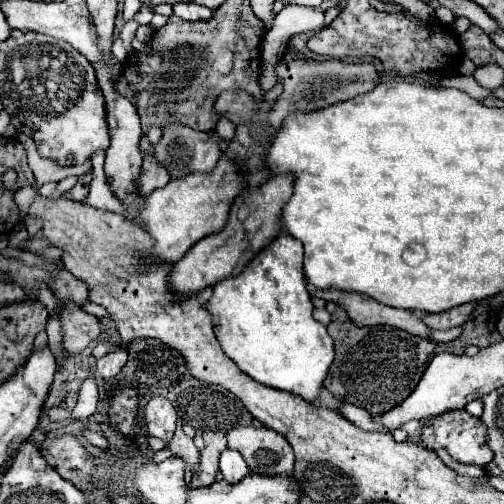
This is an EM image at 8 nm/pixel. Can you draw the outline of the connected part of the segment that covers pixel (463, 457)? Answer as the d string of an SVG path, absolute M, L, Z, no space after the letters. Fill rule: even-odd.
M465 409L443 413L431 427L423 427L423 441L433 451L445 447L459 463L485 467L493 459L493 453L485 443L485 425Z

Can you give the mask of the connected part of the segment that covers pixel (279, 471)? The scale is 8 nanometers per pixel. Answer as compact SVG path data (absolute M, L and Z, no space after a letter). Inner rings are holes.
M237 427L227 433L227 447L243 455L257 475L291 475L293 449L287 439L267 427Z

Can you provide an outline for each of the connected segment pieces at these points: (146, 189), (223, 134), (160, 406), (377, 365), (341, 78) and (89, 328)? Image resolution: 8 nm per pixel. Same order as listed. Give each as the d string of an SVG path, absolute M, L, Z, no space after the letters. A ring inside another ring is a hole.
M145 157L143 167L141 167L141 177L137 179L137 193L141 197L147 197L151 191L165 187L169 179L171 177L167 177L167 171L161 165L155 165L155 161Z
M219 119L217 127L215 127L215 133L217 133L221 139L229 141L229 139L233 139L233 135L235 135L235 125L233 125L231 121L227 121L227 119Z
M149 397L147 405L143 407L143 429L147 435L169 443L175 431L175 407L165 397Z
M327 303L331 323L327 327L335 343L335 361L331 365L325 389L339 401L367 409L371 415L383 415L397 407L417 387L429 361L443 349L427 339L415 337L393 327L359 327L339 303ZM367 349L373 355L367 355ZM411 353L411 355L409 355Z
M279 61L275 67L277 81L283 83L283 91L273 103L273 107L267 111L267 121L273 127L279 127L279 121L293 111L293 109L321 109L323 105L347 101L359 93L367 93L377 83L377 71L371 65L357 65L357 63L343 63L343 61Z
M67 301L59 313L61 333L63 333L63 349L69 353L81 353L95 337L99 337L101 327L95 315L85 313L75 303Z

